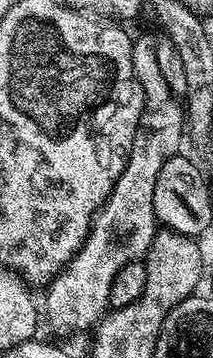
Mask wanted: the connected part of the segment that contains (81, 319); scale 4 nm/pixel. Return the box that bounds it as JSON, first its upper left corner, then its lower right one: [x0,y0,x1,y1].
[41,35,181,335]

